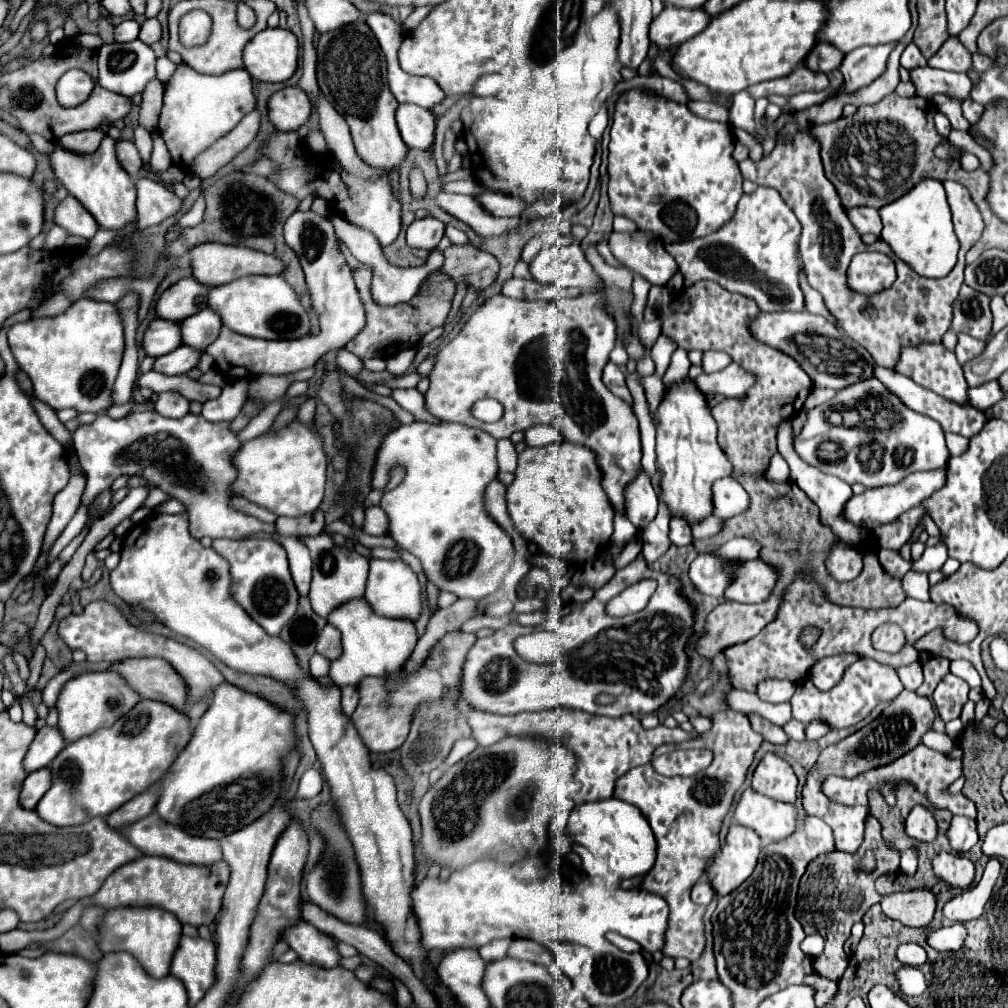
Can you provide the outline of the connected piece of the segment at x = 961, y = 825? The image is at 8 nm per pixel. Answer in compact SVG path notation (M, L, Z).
M953 816L951 826L947 830L947 838L955 852L969 852L971 846L977 842L975 820L967 820L963 816Z

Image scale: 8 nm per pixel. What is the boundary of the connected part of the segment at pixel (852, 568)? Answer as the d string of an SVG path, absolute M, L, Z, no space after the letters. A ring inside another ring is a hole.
M837 542L831 546L829 556L825 560L827 572L839 582L855 580L863 570L863 550L855 548L845 542Z

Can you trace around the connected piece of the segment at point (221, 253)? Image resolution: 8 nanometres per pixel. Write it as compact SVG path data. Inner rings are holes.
M207 242L207 244L197 244L189 248L191 256L191 268L193 268L193 278L199 284L205 286L219 286L227 284L231 280L243 278L247 274L279 274L283 264L275 260L273 256L267 256L263 252L255 252L251 248L239 248L239 246L227 246L227 244L217 244L217 242Z

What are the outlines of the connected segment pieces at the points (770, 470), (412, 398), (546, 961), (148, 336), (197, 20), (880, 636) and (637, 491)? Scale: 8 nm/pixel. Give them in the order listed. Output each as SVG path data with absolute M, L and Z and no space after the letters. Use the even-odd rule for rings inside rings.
M775 454L775 456L769 460L763 476L765 476L765 480L769 480L769 482L781 484L781 482L789 480L789 466L787 466L787 462L785 462L779 454Z
M411 388L411 390L393 390L393 400L405 408L407 412L411 412L415 416L415 420L437 420L433 418L427 410L425 410L425 396L417 390L417 388Z
M513 940L507 956L517 958L517 960L529 960L529 962L547 966L549 972L551 972L551 976L553 976L565 990L571 990L571 984L567 984L567 976L565 976L565 974L561 972L561 968L553 962L549 950L545 950L545 948L539 946L537 942L531 942L531 940Z
M153 320L141 340L141 348L145 352L145 356L163 356L171 350L175 350L177 346L181 346L179 340L179 324L175 322L167 322L167 320Z
M203 10L187 12L179 22L179 38L183 46L201 46L211 34L211 16Z
M889 623L876 628L871 640L875 649L895 653L904 646L905 635L899 626Z
M645 472L639 474L639 480L627 488L627 516L631 524L643 530L657 516L657 494Z

